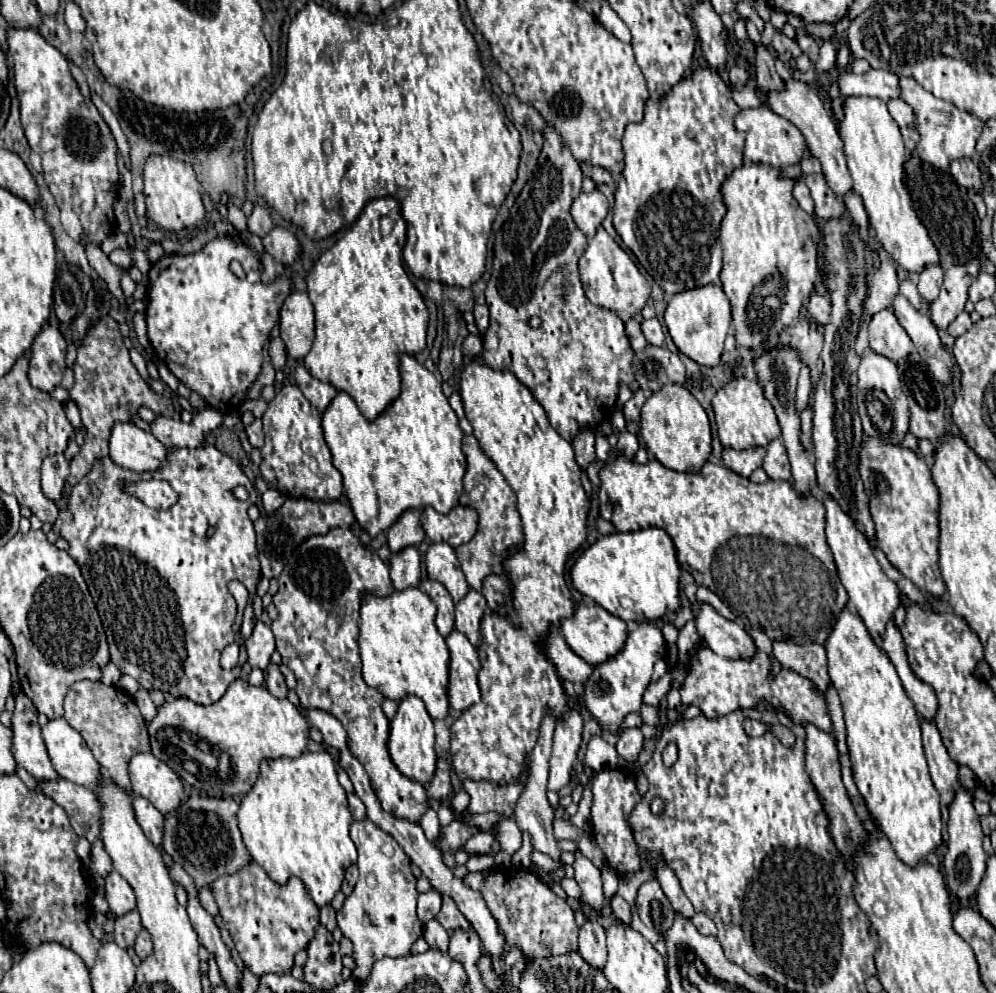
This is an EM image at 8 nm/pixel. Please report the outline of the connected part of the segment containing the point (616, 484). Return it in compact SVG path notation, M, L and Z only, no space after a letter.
M620 456L602 466L598 478L600 516L604 520L612 522L620 532L652 526L666 530L676 546L680 566L684 566L700 586L712 592L716 588L716 596L738 616L746 618L748 626L764 630L770 640L788 640L796 644L826 642L832 622L846 606L848 596L840 580L836 584L838 572L824 536L824 508L820 508L820 502L814 496L798 496L790 482L768 480L764 484L754 484L748 478L736 476L722 464L710 462L706 462L696 474L682 474L664 468L654 458L646 464L636 464Z

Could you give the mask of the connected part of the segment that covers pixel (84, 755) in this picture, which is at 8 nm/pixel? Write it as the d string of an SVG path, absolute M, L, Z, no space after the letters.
M64 718L48 720L42 726L42 736L58 776L92 790L100 774L100 764L94 760L84 738Z

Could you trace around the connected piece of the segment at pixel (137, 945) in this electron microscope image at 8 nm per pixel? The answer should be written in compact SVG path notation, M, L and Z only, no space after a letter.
M144 928L140 930L140 934L138 934L136 942L134 942L134 952L136 952L136 956L140 960L144 960L144 958L148 958L152 954L152 940L150 940L150 936L148 936L148 932Z

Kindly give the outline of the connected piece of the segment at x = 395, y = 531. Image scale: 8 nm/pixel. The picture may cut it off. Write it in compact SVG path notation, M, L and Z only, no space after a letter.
M406 510L386 532L388 534L388 546L392 552L398 552L400 548L406 546L418 546L424 538L426 532L420 524L420 510Z

